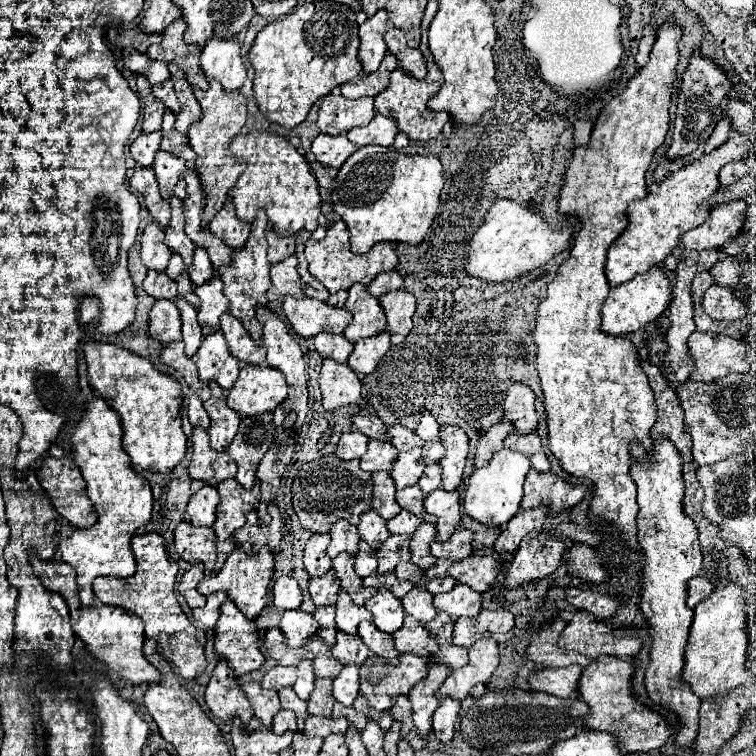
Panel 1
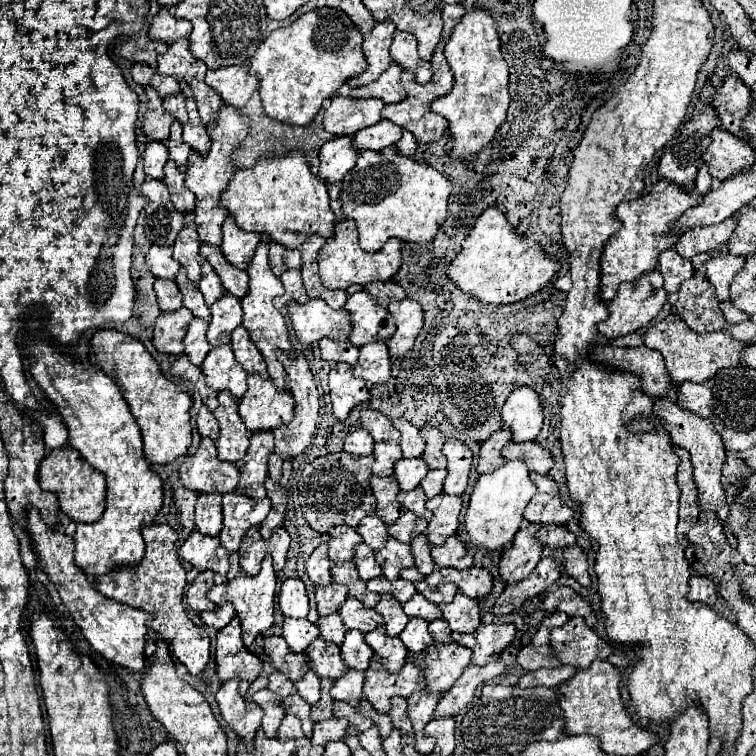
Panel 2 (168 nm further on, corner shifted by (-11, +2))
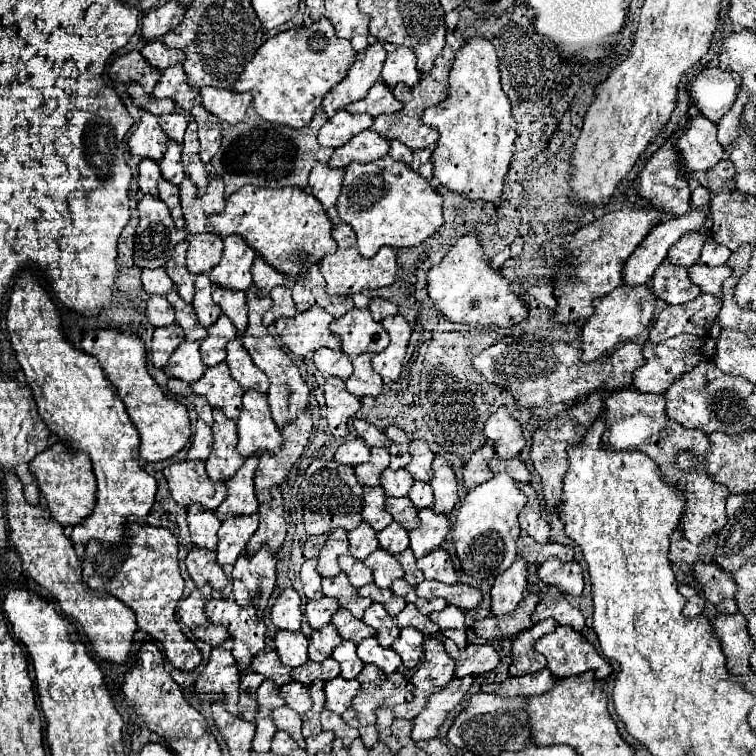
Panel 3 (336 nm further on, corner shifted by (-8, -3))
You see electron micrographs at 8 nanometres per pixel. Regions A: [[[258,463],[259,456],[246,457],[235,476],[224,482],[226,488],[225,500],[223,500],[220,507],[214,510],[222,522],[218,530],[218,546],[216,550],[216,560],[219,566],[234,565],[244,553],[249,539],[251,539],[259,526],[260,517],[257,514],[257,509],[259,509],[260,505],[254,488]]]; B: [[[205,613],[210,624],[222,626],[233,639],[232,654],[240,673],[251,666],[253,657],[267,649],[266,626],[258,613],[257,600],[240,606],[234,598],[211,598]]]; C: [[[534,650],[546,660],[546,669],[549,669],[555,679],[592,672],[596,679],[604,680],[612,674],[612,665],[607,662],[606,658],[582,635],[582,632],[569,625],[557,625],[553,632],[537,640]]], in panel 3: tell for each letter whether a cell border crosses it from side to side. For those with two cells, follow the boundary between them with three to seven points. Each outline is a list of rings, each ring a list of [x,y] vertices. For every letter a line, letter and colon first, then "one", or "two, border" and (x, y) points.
A: two, border (256, 513), (230, 516), (222, 522)
B: one
C: one

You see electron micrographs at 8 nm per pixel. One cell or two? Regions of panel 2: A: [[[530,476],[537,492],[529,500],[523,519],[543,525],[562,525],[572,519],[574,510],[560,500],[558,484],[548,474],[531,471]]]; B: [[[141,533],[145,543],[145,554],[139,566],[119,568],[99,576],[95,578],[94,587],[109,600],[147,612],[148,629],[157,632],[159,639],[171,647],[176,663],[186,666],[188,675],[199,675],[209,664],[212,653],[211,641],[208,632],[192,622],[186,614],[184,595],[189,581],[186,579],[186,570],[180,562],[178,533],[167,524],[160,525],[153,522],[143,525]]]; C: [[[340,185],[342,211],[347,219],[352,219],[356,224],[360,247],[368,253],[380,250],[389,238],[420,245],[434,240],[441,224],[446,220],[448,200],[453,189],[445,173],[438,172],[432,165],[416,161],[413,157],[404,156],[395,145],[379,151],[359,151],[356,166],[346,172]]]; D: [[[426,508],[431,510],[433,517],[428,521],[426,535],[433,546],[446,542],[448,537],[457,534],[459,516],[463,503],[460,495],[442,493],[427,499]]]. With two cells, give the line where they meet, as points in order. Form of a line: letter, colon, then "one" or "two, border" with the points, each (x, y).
A: one
B: one
C: one
D: one

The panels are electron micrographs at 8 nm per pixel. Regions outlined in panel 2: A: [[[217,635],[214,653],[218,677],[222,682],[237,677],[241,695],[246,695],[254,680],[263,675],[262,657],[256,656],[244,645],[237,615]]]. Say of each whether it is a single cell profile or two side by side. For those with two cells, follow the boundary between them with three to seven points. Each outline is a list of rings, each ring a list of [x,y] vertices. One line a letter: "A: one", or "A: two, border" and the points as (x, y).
A: one

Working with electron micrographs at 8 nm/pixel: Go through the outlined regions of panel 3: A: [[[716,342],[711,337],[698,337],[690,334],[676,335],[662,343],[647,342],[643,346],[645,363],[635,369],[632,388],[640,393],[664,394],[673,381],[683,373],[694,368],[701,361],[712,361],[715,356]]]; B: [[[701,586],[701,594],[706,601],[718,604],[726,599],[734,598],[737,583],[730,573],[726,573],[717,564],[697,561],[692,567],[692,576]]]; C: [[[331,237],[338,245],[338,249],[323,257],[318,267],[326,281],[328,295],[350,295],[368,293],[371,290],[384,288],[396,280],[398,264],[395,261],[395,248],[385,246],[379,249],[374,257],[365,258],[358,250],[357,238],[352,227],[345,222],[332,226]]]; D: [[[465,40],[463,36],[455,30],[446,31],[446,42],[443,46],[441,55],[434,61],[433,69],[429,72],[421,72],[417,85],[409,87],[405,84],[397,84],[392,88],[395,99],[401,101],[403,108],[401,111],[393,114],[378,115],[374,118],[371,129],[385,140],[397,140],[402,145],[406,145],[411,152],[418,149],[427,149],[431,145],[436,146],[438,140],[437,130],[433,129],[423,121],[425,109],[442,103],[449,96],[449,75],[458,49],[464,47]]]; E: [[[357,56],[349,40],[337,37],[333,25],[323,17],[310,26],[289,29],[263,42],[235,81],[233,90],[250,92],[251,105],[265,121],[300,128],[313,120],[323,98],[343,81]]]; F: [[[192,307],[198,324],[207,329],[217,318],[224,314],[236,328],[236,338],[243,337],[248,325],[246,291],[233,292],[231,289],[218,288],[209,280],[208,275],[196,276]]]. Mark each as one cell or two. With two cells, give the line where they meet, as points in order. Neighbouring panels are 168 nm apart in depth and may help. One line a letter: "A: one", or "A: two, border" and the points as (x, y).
A: one
B: one
C: one
D: one
E: one
F: two, border (213, 285), (211, 287), (211, 298), (222, 313)

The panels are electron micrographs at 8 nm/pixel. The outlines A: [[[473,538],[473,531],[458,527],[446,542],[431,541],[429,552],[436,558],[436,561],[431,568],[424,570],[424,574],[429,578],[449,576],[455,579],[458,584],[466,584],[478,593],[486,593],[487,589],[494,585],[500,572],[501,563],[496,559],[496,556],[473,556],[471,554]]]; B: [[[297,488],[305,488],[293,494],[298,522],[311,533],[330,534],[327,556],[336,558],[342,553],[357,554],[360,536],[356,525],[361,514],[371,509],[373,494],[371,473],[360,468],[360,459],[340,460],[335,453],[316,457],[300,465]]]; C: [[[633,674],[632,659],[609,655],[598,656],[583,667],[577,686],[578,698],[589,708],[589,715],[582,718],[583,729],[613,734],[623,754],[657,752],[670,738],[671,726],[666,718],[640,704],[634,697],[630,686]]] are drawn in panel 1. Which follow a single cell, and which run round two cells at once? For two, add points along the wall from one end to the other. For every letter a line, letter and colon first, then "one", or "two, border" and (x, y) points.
A: two, border (471, 555), (456, 561), (442, 557), (436, 559)
B: two, border (355, 525), (344, 518), (339, 518), (330, 526), (328, 532)
C: one

